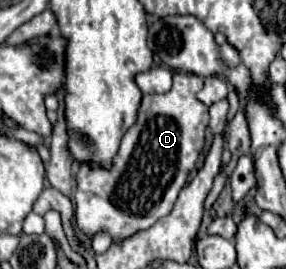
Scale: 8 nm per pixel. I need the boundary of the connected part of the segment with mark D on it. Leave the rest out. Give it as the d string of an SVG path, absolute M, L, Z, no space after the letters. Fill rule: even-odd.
M173 73L173 87L167 93L143 95L137 121L123 135L111 167L79 165L73 193L77 231L89 237L105 231L113 243L119 243L137 231L149 229L173 209L177 193L189 181L205 145L209 107L195 97L201 85L203 79L193 73Z

